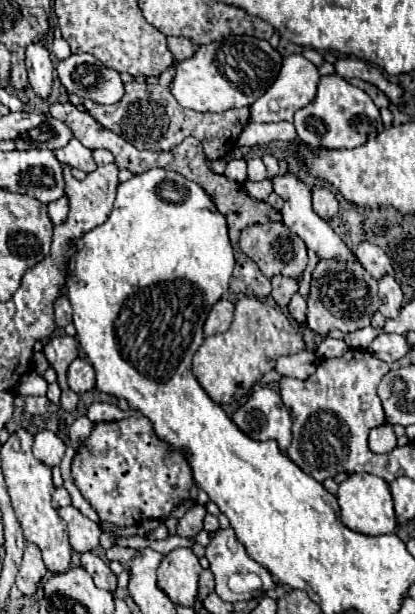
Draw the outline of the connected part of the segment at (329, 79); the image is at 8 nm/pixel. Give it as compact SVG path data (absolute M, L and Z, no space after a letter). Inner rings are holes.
M327 75L319 79L315 99L295 113L295 129L297 137L311 149L355 149L375 139L379 129L383 131L383 123L379 109L363 89L353 87L339 75Z

